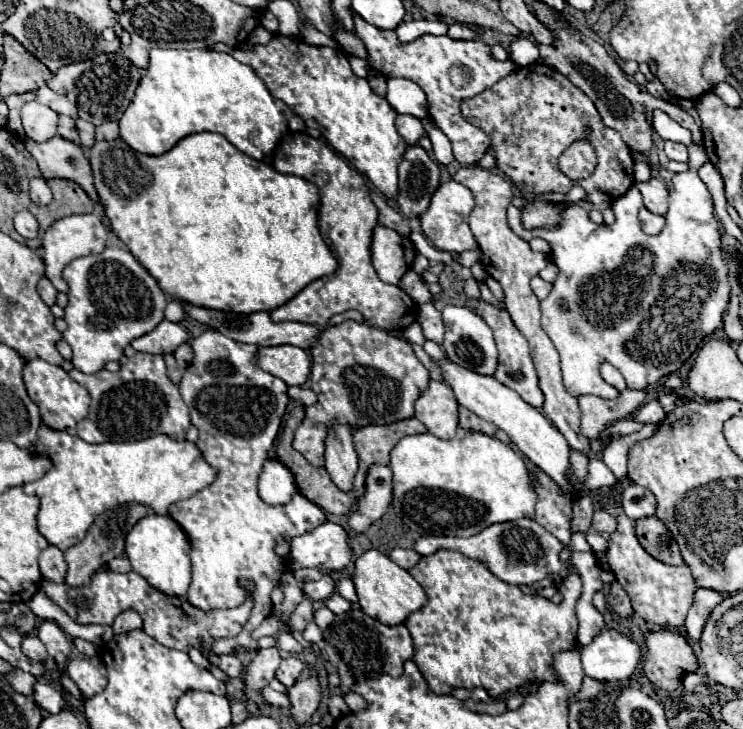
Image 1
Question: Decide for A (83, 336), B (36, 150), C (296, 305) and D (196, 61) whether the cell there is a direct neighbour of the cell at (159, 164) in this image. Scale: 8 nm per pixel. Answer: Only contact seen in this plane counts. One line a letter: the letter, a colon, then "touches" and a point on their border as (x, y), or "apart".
A: touches (145, 270)
B: touches (92, 177)
C: touches (318, 229)
D: touches (186, 136)

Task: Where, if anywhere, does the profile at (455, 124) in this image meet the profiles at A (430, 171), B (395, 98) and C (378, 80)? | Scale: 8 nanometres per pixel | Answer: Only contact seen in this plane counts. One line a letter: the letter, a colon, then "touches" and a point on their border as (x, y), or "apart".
A: apart
B: touches (415, 84)
C: touches (378, 71)

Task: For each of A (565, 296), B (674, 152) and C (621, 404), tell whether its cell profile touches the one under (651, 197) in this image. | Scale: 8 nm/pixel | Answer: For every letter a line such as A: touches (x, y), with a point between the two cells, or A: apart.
A: touches (668, 203)
B: apart
C: apart

